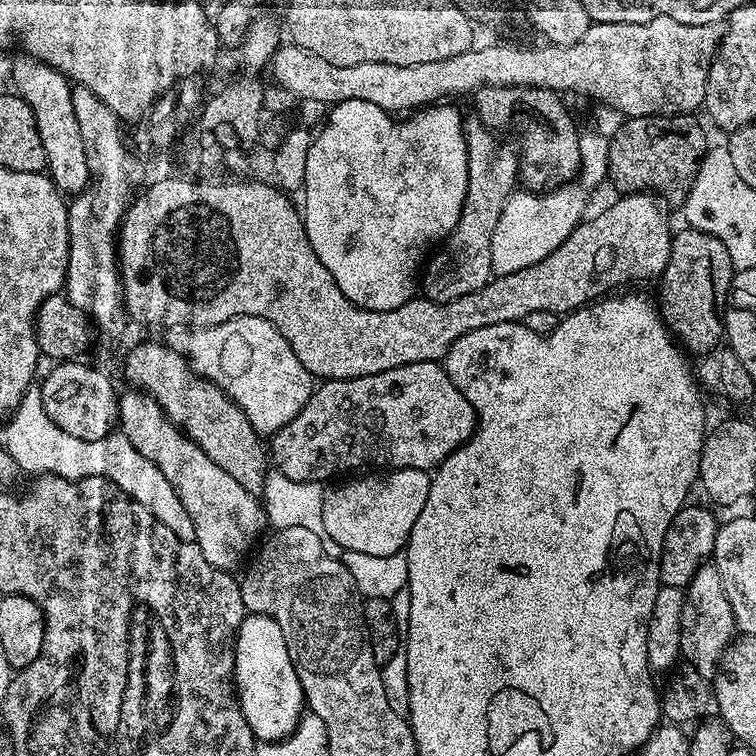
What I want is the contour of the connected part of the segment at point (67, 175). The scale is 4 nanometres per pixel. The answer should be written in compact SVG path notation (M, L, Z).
M28 58L25 61L25 64L13 66L12 80L16 83L15 91L32 107L36 129L44 146L44 156L46 161L48 160L47 175L51 176L56 189L62 194L80 192L88 182L90 184L90 175L72 105L73 89L63 72L56 71L36 58Z

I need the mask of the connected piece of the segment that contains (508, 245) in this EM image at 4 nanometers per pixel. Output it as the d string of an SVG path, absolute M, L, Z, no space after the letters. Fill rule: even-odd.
M523 190L513 191L508 197L506 206L502 206L502 218L498 218L498 226L494 226L494 238L490 242L490 258L492 271L496 276L514 274L514 270L526 270L526 266L534 266L542 262L554 251L554 246L562 242L562 238L576 228L574 222L575 206L565 197L539 200Z

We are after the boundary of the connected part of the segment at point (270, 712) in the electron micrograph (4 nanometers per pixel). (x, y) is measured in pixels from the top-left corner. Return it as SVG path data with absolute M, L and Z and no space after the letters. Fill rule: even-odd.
M265 614L245 615L236 632L234 647L234 687L252 735L260 742L287 741L301 723L300 711L305 711L306 695L280 624L274 617Z

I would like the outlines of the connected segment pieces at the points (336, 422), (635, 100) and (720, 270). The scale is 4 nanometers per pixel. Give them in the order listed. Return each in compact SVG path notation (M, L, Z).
M435 360L414 362L373 376L323 381L296 417L271 437L270 460L290 479L319 482L327 482L335 472L344 472L348 467L356 468L359 464L377 464L380 470L435 470L449 454L471 440L477 428L476 412L470 402L466 402L458 386L454 386L443 363Z
M665 16L646 23L593 23L580 42L565 46L554 54L557 71L550 78L550 90L566 94L568 90L578 89L606 103L604 105L613 111L622 109L628 118L657 115L663 111L662 104L674 106L678 112L692 112L703 105L708 69L725 31L720 22L686 24Z
M687 226L681 228L681 232L677 231L672 237L672 249L666 262L666 268L658 278L658 284L660 284L658 316L669 333L685 349L688 347L690 351L704 356L707 352L715 353L721 347L724 336L724 305L728 303L728 290L732 286L734 269L730 256L726 254L726 246L722 246L722 242L718 242L718 238L700 232L696 228Z

